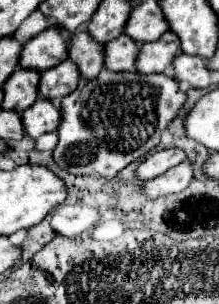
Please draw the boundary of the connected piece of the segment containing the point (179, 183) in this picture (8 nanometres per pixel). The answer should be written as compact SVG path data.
M183 161L181 165L169 169L167 173L151 179L145 183L145 191L149 197L161 197L169 193L181 193L189 187L193 179L193 165L189 161Z

